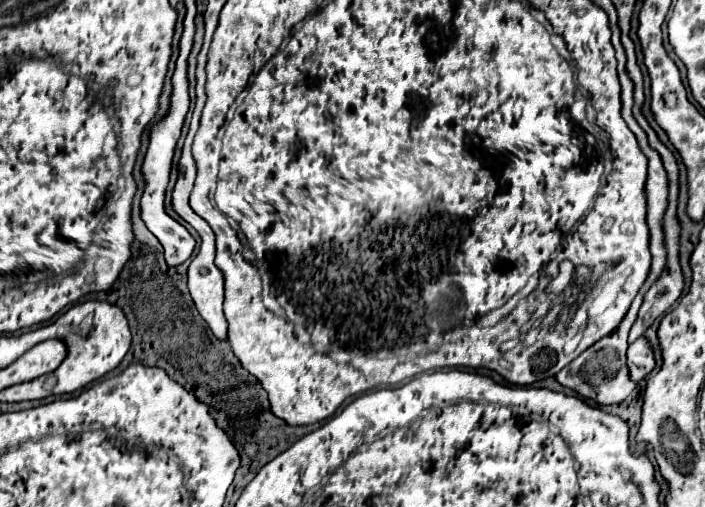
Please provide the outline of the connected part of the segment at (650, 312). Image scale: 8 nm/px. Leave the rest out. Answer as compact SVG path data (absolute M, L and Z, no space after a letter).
M676 251L676 255L668 257L664 271L646 291L638 317L630 329L628 343L634 343L638 337L642 337L644 331L678 301L678 297L682 295L682 287L684 287L684 279L682 279L678 251Z

